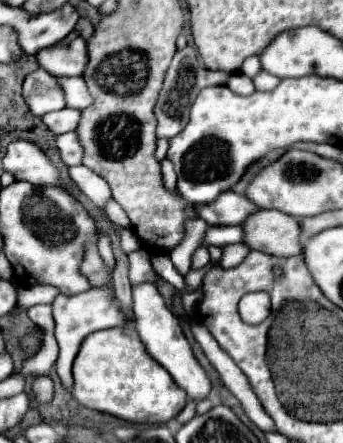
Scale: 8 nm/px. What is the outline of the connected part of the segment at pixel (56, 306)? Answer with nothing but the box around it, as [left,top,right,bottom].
[52,287,126,389]

